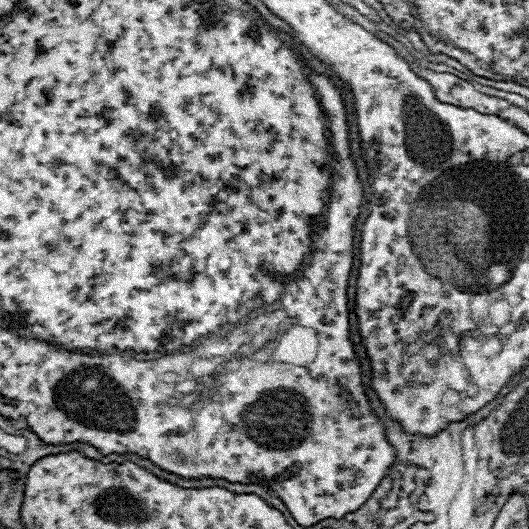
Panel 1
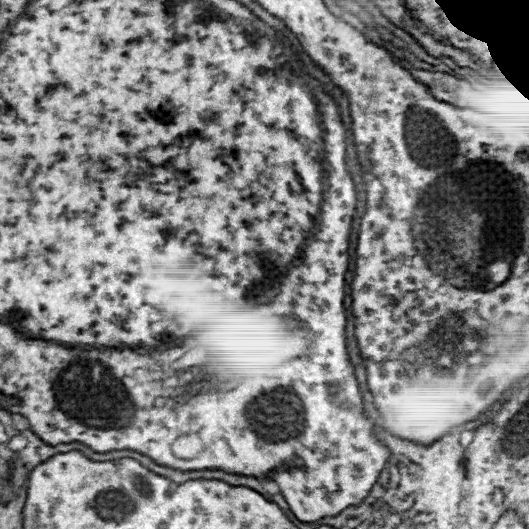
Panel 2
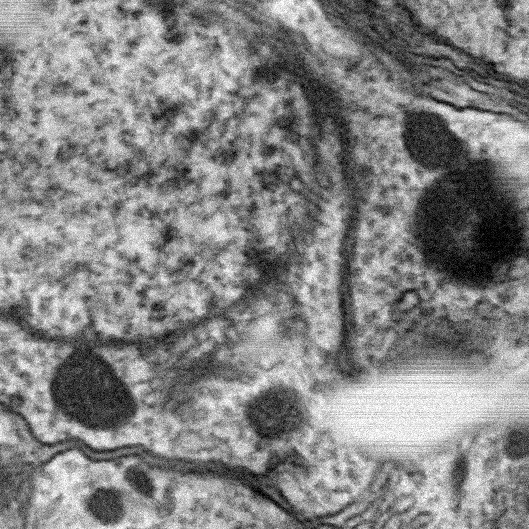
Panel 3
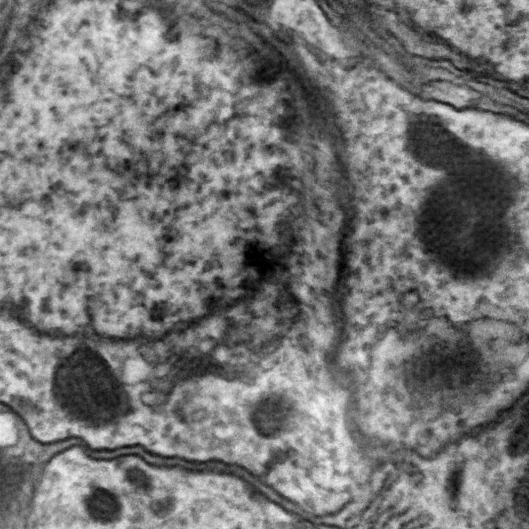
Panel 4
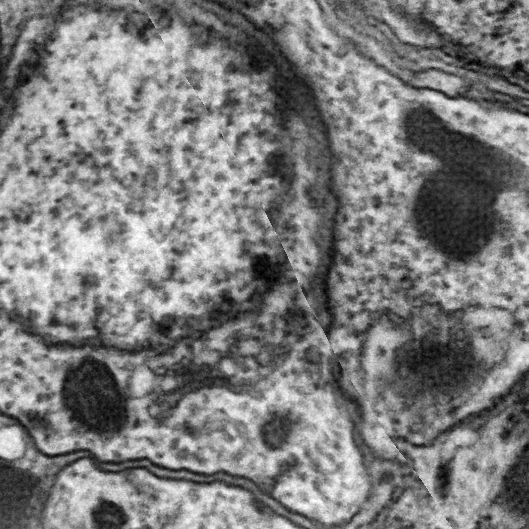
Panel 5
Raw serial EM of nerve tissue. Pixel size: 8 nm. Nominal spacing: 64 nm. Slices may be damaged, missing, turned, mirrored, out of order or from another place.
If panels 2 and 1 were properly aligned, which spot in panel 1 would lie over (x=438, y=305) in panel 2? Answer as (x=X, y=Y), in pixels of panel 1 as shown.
(x=438, y=305)

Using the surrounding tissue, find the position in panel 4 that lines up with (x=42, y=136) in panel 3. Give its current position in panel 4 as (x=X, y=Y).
(x=42, y=136)

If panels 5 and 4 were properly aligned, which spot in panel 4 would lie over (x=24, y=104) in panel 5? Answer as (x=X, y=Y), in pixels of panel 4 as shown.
(x=16, y=91)

